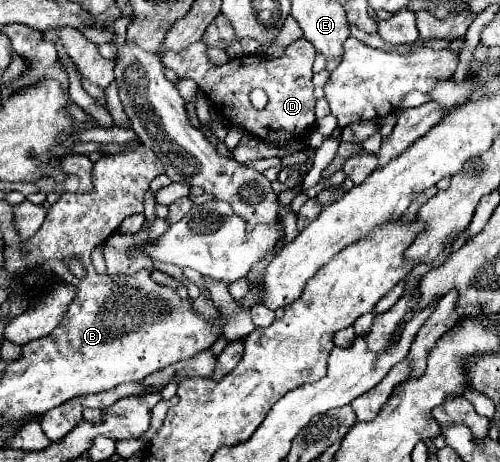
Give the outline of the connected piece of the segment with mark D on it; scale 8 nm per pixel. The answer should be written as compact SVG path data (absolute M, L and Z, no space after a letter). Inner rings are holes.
M300 38L292 42L284 56L280 58L268 58L266 54L248 54L240 58L232 58L230 62L218 66L212 64L206 54L206 44L202 40L194 42L186 50L172 52L166 50L162 54L162 64L170 70L174 70L180 78L194 80L204 94L210 98L210 102L224 114L224 118L230 122L230 126L244 128L264 142L276 142L284 144L292 138L304 136L310 132L310 126L314 126L314 104L316 98L312 94L312 64L314 64L314 46ZM268 62L278 62L272 70L268 70ZM254 88L260 88L268 94L268 104L264 110L254 110L250 104L250 92Z

